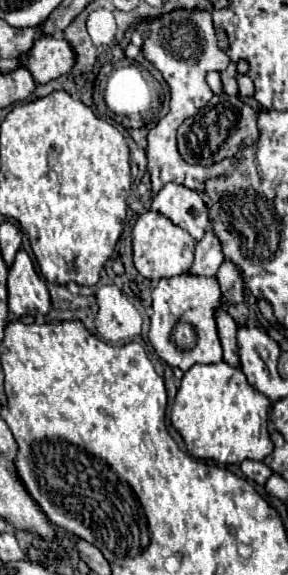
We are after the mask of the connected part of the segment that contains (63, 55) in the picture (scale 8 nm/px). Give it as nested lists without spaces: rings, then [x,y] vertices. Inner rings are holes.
[[[45,36],[35,42],[23,66],[33,74],[37,84],[47,84],[75,66],[75,48],[59,36]]]

